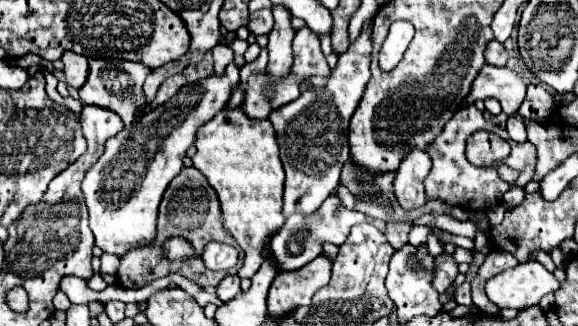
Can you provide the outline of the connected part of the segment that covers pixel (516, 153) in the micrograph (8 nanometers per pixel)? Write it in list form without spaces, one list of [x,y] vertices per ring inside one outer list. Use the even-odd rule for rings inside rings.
[[[511,142],[511,156],[505,158],[505,164],[519,170],[519,178],[515,180],[515,186],[523,188],[527,182],[533,180],[535,160],[537,160],[537,152],[531,142],[523,142],[523,144]]]

